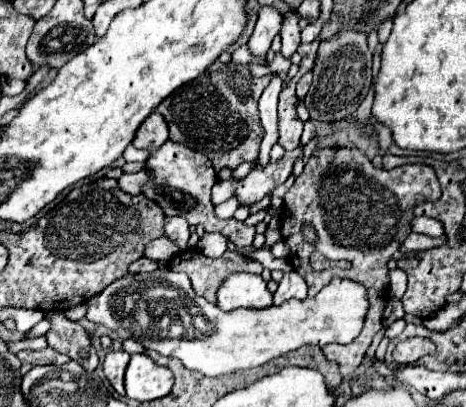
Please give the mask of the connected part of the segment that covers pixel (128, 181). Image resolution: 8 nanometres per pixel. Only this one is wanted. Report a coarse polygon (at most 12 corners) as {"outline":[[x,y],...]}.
{"outline":[[148,170],[122,174],[118,186],[136,196],[150,180]]}

